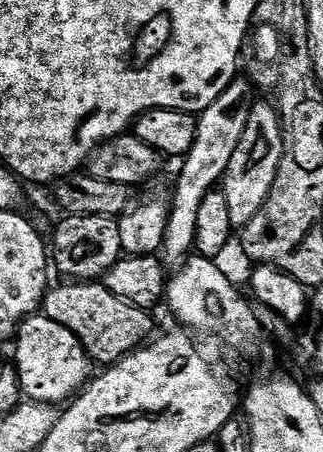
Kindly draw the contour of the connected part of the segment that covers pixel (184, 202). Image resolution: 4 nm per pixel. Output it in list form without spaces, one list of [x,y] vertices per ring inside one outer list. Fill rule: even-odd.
[[[248,78],[233,79],[231,85],[198,116],[195,141],[182,160],[183,165],[175,183],[175,193],[172,192],[171,195],[167,233],[164,235],[161,250],[161,260],[166,270],[181,270],[188,262],[195,245],[195,224],[202,199],[220,184],[231,158],[235,155],[235,149],[243,137],[243,130],[247,127],[250,109],[255,102],[253,91],[255,92],[254,86]]]

